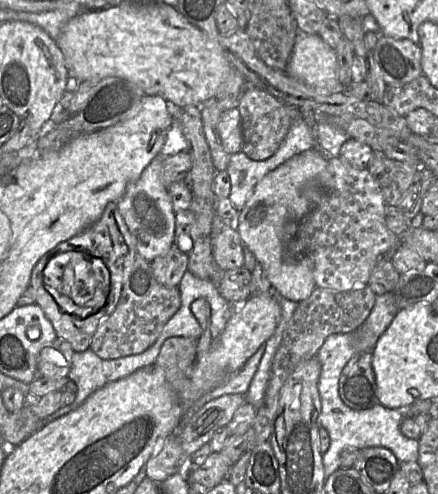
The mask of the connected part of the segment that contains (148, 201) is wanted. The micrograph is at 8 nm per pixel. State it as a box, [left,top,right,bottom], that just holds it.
[116,120,188,262]

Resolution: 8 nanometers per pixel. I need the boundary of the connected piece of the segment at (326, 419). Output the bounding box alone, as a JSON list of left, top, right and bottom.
[316,292,419,475]

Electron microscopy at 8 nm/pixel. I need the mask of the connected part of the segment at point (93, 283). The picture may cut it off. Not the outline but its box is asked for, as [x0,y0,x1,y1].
[43,251,110,317]

